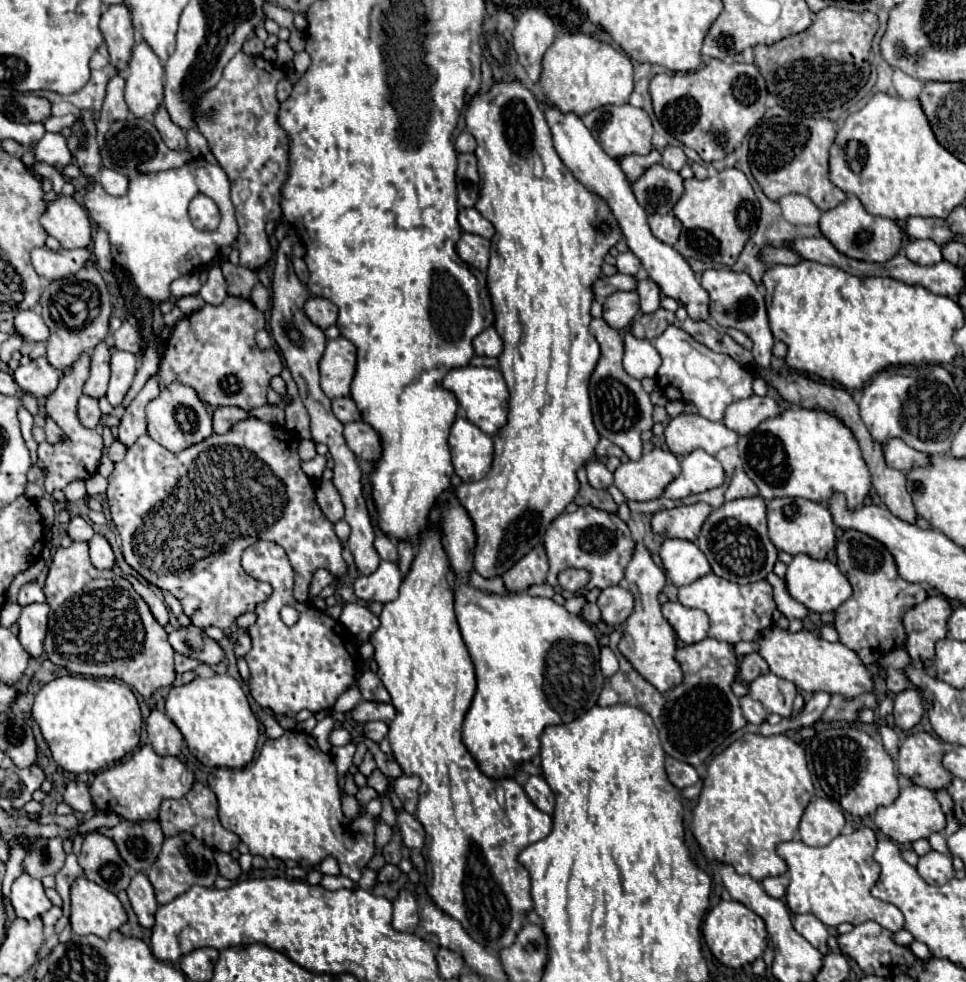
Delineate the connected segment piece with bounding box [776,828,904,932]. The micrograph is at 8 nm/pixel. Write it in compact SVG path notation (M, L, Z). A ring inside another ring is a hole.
M858 828L852 834L836 836L828 846L812 848L800 840L782 842L776 852L786 860L790 872L790 886L786 890L786 904L794 914L814 914L828 928L836 928L842 922L862 924L874 920L884 928L898 932L904 928L904 916L888 902L882 902L870 894L870 888L880 876L880 866L874 862L876 836L870 828Z

